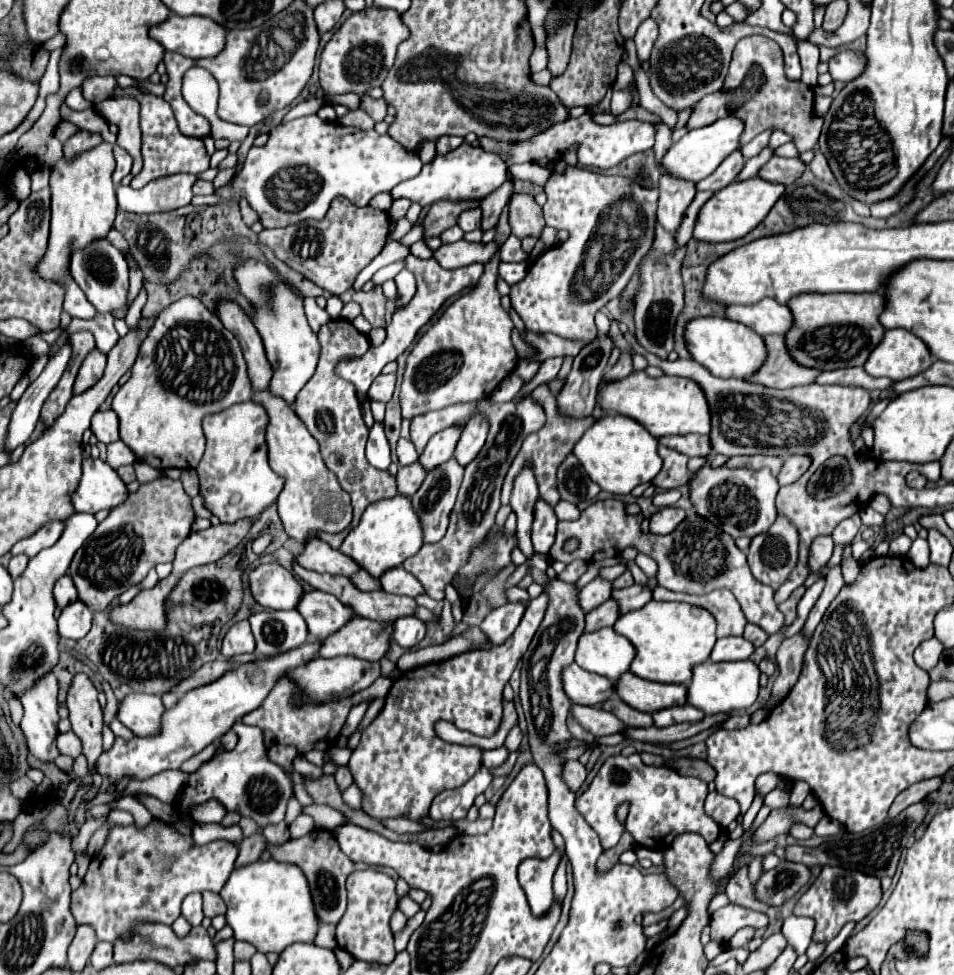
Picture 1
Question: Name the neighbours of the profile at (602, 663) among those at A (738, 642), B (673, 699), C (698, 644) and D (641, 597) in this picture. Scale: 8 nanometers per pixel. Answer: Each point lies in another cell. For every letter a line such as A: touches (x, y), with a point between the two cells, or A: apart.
A: apart
B: touches (620, 675)
C: touches (629, 641)
D: apart

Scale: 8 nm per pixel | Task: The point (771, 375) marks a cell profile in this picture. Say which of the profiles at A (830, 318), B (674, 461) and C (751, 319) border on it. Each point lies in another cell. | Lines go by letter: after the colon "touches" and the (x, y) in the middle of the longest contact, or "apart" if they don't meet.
A: touches (794, 361)
B: apart
C: touches (773, 333)

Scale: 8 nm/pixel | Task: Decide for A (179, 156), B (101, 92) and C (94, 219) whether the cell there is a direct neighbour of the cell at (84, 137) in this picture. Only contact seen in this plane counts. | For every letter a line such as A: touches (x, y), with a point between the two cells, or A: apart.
A: apart
B: apart
C: touches (82, 151)

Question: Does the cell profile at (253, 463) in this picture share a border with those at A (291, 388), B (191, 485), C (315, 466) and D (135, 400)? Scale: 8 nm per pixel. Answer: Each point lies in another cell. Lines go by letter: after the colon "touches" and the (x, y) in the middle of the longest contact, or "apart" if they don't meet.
A: apart
B: touches (198, 481)
C: touches (266, 447)
D: touches (202, 427)

